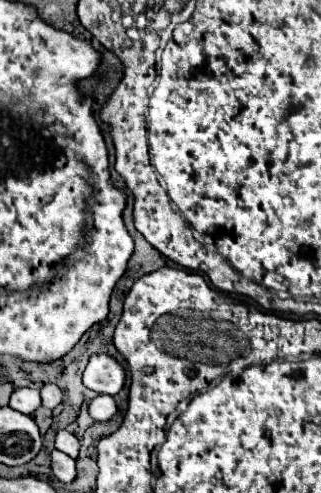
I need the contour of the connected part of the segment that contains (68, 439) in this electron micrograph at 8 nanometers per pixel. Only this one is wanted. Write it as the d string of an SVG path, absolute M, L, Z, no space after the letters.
M67 430L57 432L57 438L55 438L55 448L57 450L65 452L71 458L77 458L79 456L79 446L81 446L79 440L71 432L67 432Z

